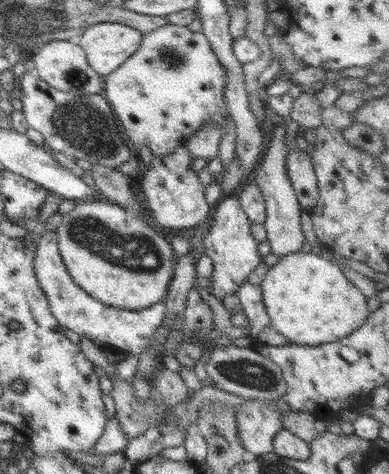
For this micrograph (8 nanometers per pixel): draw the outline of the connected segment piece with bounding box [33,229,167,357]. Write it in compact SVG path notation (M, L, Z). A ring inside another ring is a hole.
M44 231L36 241L36 256L33 267L41 289L46 295L52 316L68 330L73 330L80 336L89 338L99 347L117 348L138 357L151 348L151 340L155 338L157 328L161 327L167 318L167 308L163 301L152 304L148 308L130 310L108 306L93 296L90 296L81 286L78 286L68 274L63 258L60 256L57 234L54 231Z

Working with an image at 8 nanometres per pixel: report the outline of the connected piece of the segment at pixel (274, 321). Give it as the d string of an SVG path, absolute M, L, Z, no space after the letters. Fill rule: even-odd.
M300 250L279 257L260 284L271 326L291 344L300 346L336 342L360 328L371 310L366 297L342 270L342 266L322 254Z

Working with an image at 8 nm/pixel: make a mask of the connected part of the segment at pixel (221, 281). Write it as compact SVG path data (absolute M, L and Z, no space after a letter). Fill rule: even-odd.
M235 194L218 203L212 222L208 236L203 240L204 255L209 256L213 262L210 290L220 299L221 296L237 294L240 285L262 261L262 256L257 251L258 242L250 230L250 220L243 212Z

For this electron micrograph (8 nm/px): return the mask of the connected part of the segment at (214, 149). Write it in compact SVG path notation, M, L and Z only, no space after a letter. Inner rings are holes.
M206 124L190 135L183 143L192 160L206 160L207 163L219 155L222 132L214 124Z

